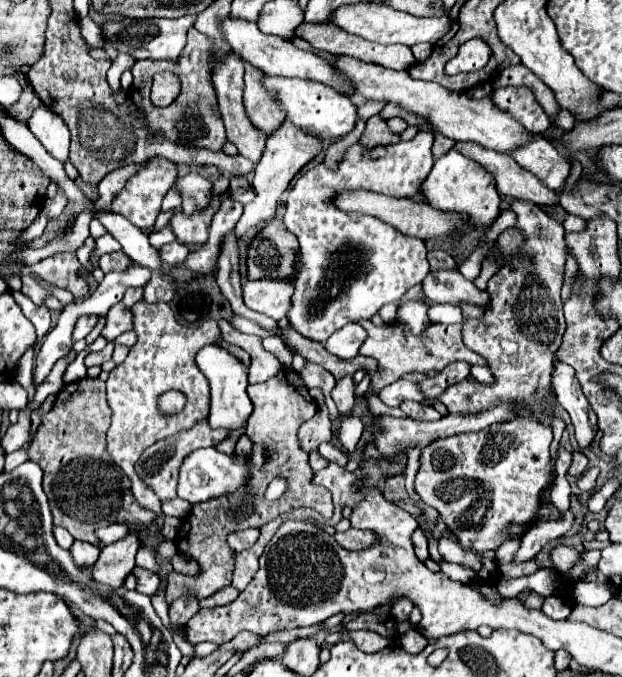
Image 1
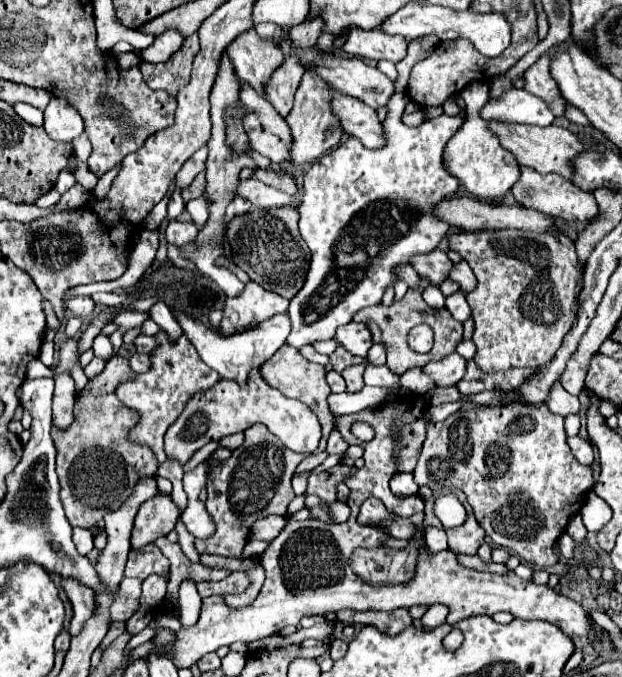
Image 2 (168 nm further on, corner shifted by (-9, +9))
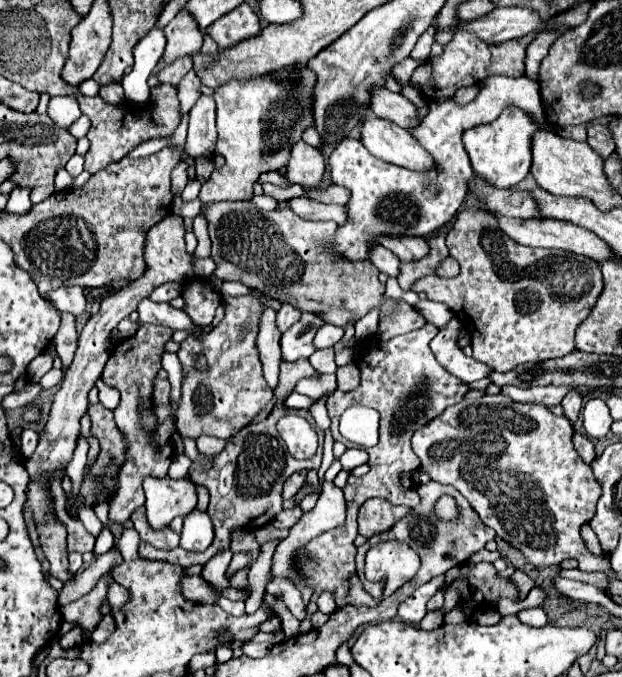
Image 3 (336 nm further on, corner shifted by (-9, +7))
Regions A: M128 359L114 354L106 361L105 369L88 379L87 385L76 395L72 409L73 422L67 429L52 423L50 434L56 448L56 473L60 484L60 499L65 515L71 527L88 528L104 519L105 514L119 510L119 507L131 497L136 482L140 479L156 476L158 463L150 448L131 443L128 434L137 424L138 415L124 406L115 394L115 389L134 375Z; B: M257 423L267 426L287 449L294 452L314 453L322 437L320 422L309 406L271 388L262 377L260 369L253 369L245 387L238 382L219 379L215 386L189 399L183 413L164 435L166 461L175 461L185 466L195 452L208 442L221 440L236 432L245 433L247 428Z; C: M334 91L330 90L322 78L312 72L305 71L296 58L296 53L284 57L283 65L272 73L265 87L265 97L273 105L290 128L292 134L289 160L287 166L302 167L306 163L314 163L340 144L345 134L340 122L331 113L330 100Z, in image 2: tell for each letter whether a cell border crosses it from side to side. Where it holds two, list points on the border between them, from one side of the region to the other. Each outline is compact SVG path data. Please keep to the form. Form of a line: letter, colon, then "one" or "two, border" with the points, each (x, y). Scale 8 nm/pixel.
A: one
B: one
C: two, border (306, 71), (295, 90), (292, 106), (284, 117)

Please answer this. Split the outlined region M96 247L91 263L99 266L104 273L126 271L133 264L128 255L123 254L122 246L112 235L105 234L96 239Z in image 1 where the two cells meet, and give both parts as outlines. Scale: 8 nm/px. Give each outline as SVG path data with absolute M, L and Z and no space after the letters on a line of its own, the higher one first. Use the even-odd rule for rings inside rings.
M110 234L102 235L96 239L95 245L96 247L90 260L94 266L98 265L100 256L108 253L118 252L122 249L122 246L120 246L118 240L114 239L114 237L112 237Z
M122 250L100 256L98 265L104 273L126 271L130 264L133 264L128 255Z

